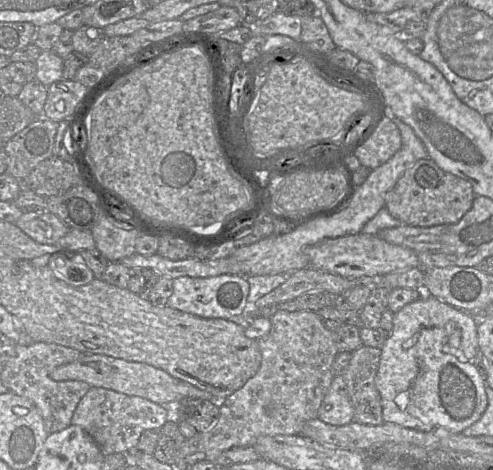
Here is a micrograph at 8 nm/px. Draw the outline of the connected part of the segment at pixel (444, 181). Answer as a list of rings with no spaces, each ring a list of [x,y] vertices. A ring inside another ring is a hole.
[[[418,159],[385,194],[385,207],[407,225],[429,227],[457,223],[472,207],[476,194],[471,183],[440,168],[432,159]]]

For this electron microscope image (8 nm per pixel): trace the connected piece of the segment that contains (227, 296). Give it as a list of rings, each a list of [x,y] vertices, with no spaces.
[[[221,274],[211,277],[181,276],[172,281],[172,294],[166,302],[166,306],[186,312],[202,318],[221,318],[232,321],[243,320],[242,313],[246,310],[249,284],[246,276],[237,274]]]

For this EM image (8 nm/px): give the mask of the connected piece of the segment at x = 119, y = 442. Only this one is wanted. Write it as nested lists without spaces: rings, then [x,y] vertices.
[[[91,387],[81,398],[71,424],[81,427],[104,454],[127,453],[146,430],[159,430],[168,421],[166,405],[106,388]]]

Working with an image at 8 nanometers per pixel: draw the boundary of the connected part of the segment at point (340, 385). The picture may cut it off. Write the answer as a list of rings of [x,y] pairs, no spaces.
[[[343,375],[333,378],[318,410],[318,419],[334,426],[343,426],[353,421],[354,407]]]

